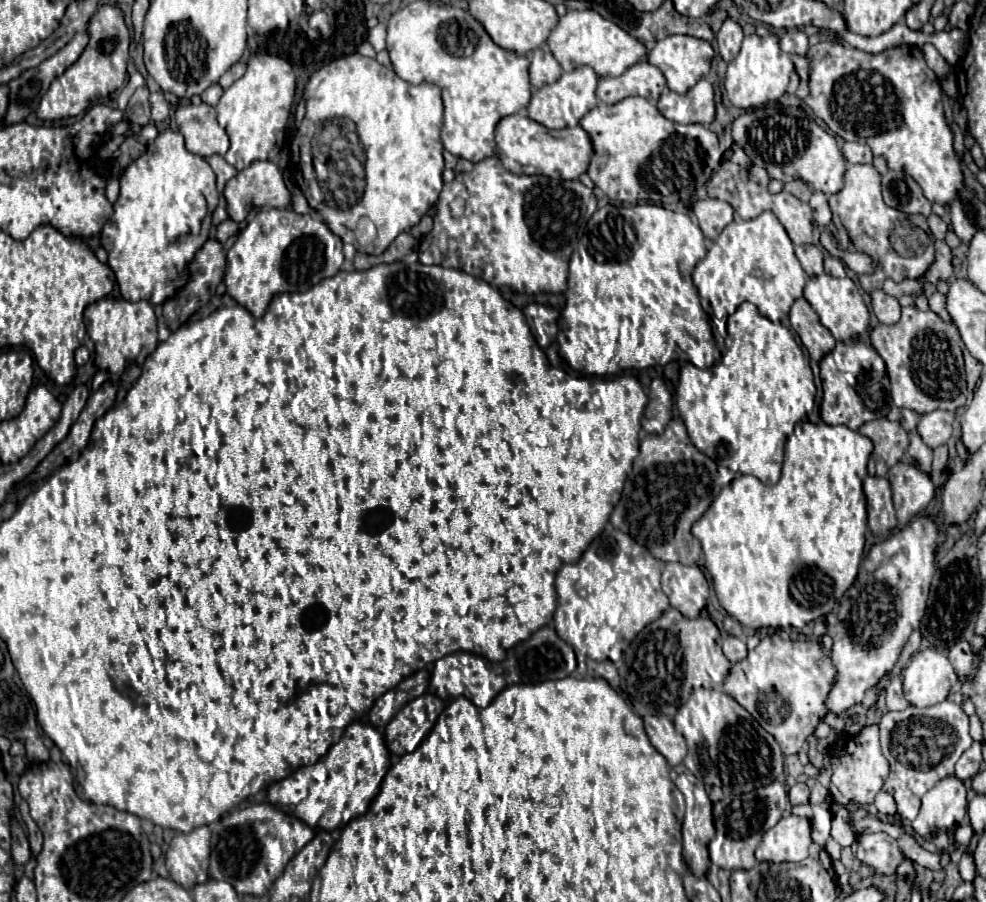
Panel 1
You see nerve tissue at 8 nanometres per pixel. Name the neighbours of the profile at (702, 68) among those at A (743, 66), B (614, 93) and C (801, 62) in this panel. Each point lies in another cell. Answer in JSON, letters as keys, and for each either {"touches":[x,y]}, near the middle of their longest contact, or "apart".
{"A":"apart","B":{"touches":[659,70]},"C":"apart"}

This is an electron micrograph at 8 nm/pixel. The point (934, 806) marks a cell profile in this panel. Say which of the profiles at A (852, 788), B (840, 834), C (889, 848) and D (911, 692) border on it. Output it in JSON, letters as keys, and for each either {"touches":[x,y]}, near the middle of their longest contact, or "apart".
{"A":"apart","B":"apart","C":"apart","D":"apart"}

